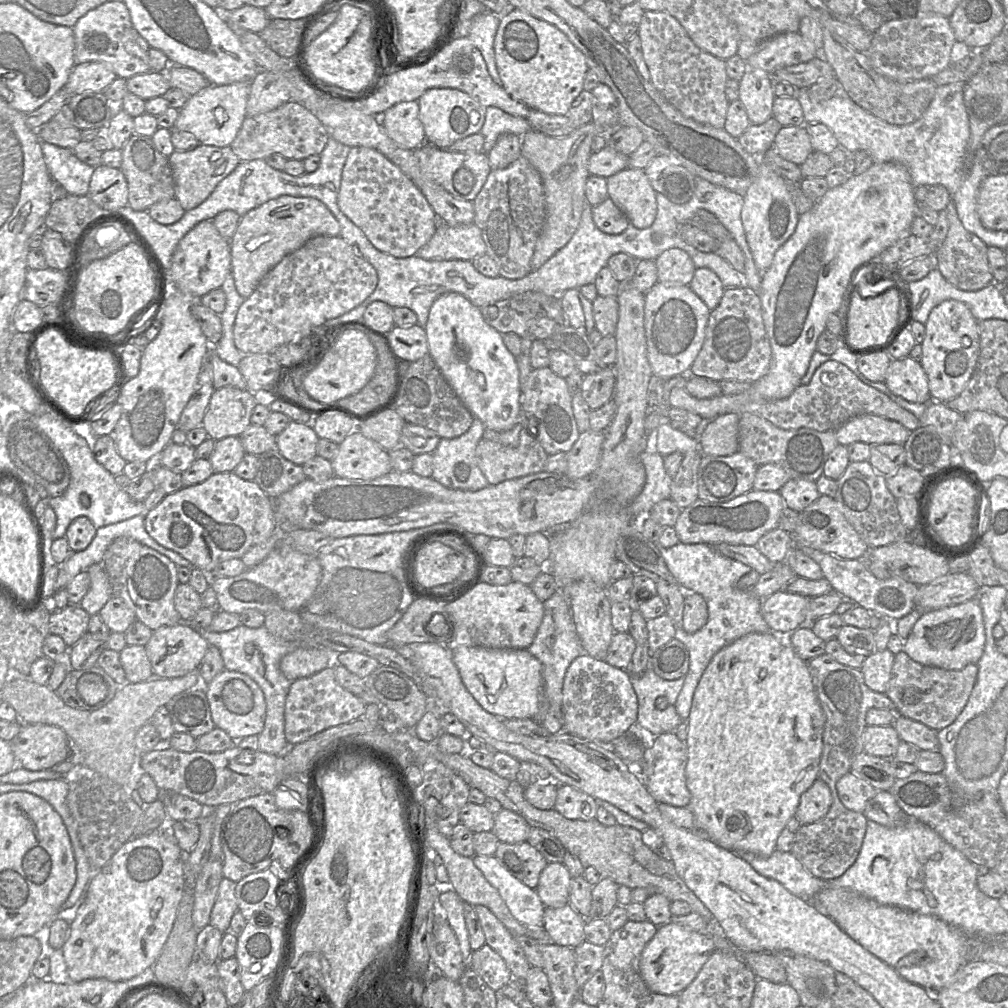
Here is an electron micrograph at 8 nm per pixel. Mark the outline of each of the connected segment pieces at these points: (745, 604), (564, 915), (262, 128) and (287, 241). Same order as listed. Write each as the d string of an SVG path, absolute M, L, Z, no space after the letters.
M678 542L667 548L659 547L659 551L668 570L681 588L685 592L700 594L708 609L707 622L698 631L687 633L681 625L675 628L674 638L681 641L688 650L689 666L674 706L681 719L687 720L694 691L711 658L724 646L746 634L767 633L771 632L771 629L762 616L763 599L755 596L750 590L736 587L737 580L752 570L750 566L720 554L713 546L706 543Z
M569 903L561 907L545 907L544 928L554 944L574 949L585 940L586 918Z
M288 101L274 110L246 116L230 147L240 161L265 159L276 153L286 159L304 160L311 155L320 155L328 139L325 127L312 112L299 103Z
M282 195L250 210L240 218L233 237L230 239L231 270L238 293L248 298L262 278L276 266L284 256L304 245L314 236L340 236L340 225L328 207L313 197Z

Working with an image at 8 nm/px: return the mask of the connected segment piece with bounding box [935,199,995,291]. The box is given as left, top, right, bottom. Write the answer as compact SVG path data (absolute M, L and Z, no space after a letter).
M952 199L945 210L949 230L946 239L935 253L936 267L948 282L962 290L977 291L995 282L987 256L988 246L978 236L964 228Z

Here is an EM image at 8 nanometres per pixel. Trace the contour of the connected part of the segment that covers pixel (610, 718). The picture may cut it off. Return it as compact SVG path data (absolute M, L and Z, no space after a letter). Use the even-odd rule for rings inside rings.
M585 653L567 668L562 687L563 731L598 744L609 744L630 726L636 726L637 709L637 697L627 670Z

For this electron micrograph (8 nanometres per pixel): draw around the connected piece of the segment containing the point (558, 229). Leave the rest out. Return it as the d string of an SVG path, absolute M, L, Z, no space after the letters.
M592 121L576 128L568 136L556 138L548 136L536 130L529 130L522 136L521 155L539 172L545 193L546 202L546 222L541 235L539 236L534 254L531 259L531 270L534 271L545 264L554 254L562 249L576 232L584 206L586 203L585 185L590 174L588 171L588 162L592 154L591 145L594 137L597 135L608 135L609 131L603 130L600 126L595 125Z

